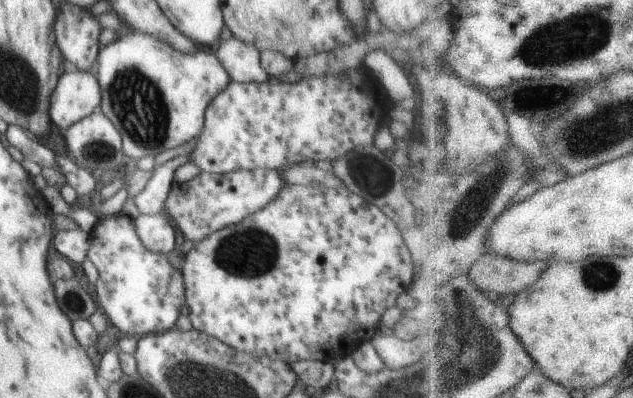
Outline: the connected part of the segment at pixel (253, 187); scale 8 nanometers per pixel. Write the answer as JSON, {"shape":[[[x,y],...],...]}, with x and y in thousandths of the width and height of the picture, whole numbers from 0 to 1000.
{"shape":[[[376,425],[376,432],[362,435],[319,430],[297,457],[273,460],[261,525],[284,573],[291,608],[300,603],[311,611],[335,583],[376,563],[389,543],[408,533],[411,523],[427,513],[427,503],[433,503],[433,492],[439,492],[452,465],[442,430],[430,425]]]}

